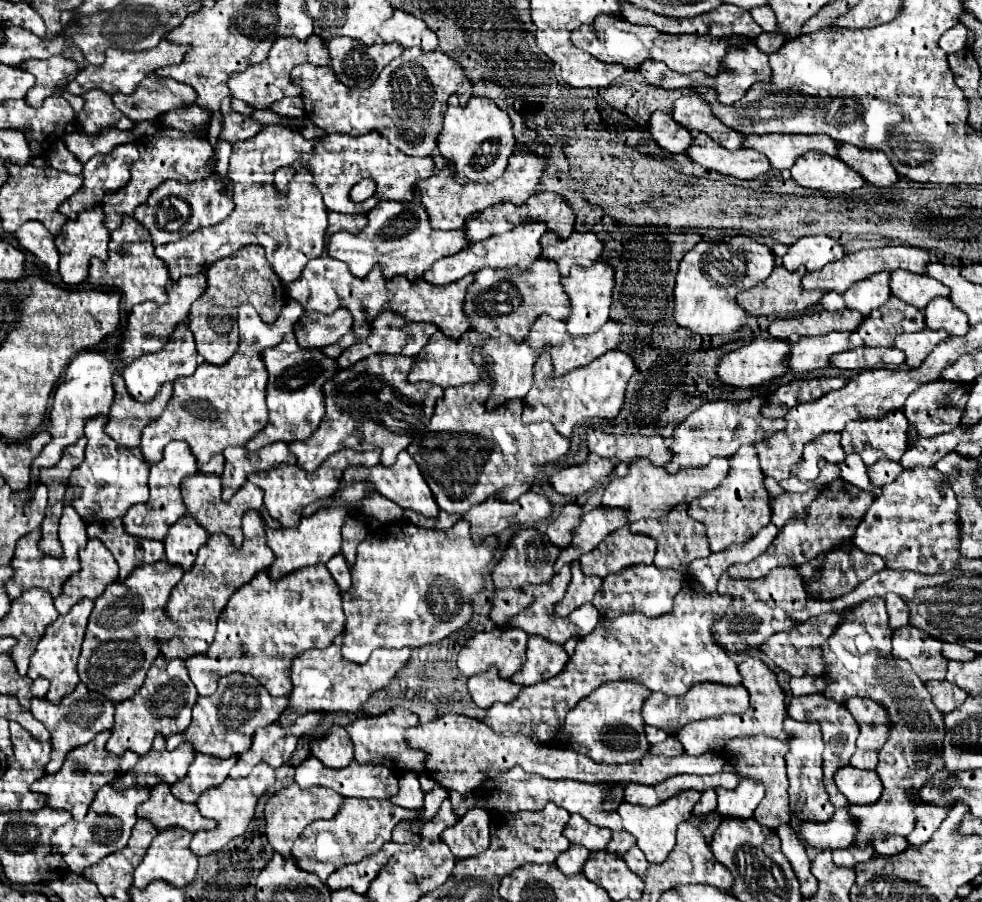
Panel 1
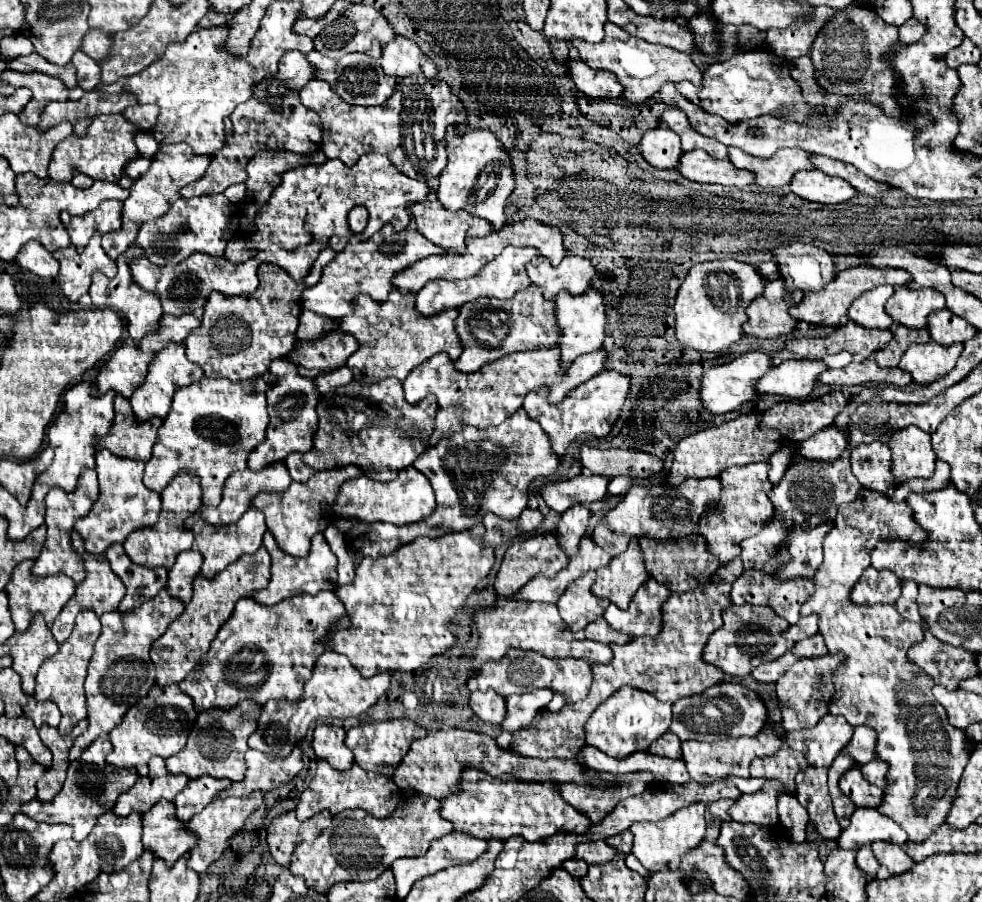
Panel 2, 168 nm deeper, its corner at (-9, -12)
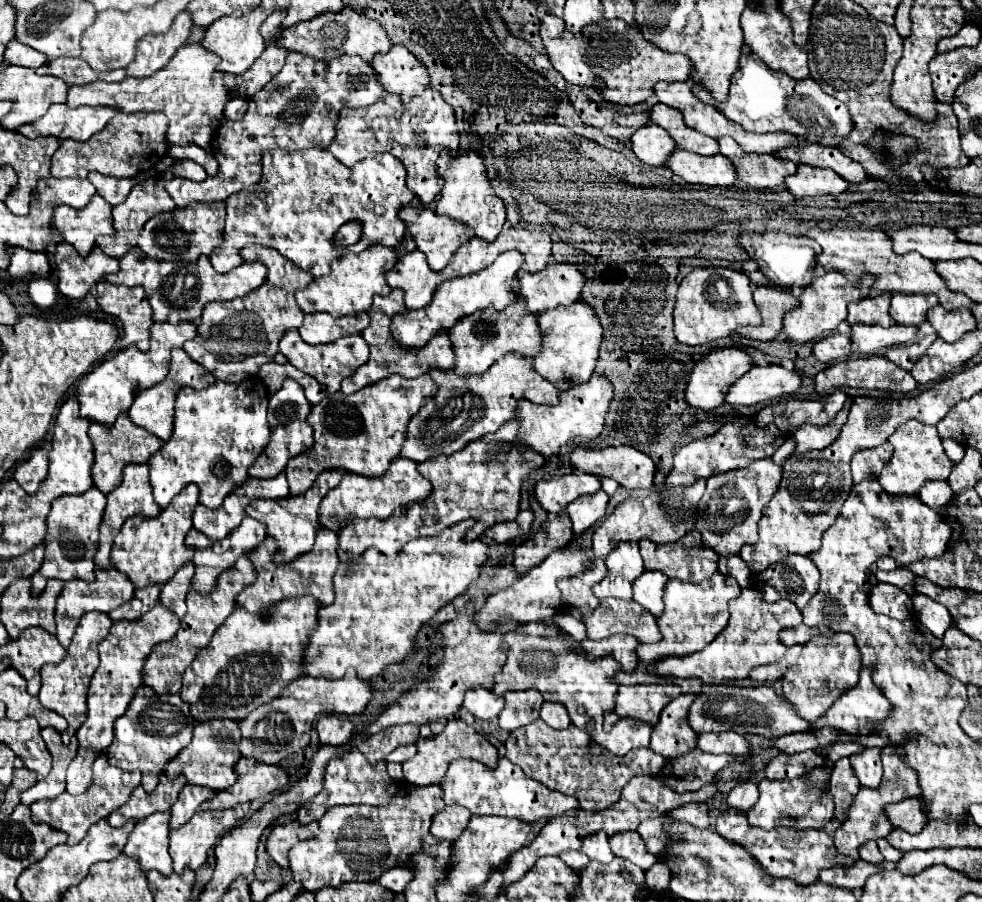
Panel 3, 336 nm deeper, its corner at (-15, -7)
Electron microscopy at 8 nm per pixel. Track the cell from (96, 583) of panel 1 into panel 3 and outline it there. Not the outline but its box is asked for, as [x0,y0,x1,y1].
[55,567,133,649]

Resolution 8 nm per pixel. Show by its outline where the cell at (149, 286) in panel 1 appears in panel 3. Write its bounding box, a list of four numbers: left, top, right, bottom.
[97,283,151,351]

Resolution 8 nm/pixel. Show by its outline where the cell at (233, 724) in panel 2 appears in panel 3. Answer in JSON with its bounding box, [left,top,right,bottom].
[165,719,241,791]

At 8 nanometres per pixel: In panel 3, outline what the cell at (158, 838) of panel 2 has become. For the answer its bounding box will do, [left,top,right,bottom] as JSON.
[123,813,173,875]

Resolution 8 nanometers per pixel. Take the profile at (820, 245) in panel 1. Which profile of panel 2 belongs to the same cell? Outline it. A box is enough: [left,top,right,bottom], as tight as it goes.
[773,242,837,292]

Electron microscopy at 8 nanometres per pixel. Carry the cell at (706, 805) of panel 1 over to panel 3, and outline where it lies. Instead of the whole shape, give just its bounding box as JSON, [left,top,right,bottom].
[727,781,759,809]

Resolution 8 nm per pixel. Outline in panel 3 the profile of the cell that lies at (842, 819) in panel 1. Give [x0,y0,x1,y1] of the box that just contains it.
[887,799,927,833]

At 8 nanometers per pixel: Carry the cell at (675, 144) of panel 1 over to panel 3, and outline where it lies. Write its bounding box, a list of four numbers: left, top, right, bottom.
[631,125,675,167]

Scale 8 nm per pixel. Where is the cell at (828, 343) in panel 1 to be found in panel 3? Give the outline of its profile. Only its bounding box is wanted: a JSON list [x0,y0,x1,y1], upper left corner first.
[725,365,801,405]

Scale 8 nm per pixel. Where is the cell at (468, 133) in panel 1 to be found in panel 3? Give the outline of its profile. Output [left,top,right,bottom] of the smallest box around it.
[435,151,505,241]

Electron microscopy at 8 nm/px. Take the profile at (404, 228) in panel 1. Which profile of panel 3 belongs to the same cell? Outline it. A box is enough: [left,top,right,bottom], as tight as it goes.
[295,245,397,317]

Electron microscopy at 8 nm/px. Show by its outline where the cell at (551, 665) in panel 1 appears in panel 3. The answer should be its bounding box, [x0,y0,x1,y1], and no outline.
[499,691,543,731]

